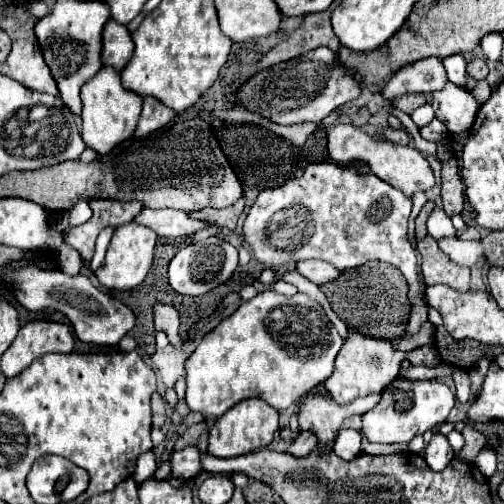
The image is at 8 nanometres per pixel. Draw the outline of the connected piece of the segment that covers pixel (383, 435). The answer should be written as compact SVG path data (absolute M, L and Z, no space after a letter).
M399 380L393 382L385 392L381 402L363 414L363 434L369 442L377 444L395 444L395 442L411 442L415 436L443 424L455 404L455 396L447 384L439 380Z

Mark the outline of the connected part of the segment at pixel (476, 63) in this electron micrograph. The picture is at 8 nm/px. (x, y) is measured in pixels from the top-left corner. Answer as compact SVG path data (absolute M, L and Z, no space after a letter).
M475 58L475 60L471 60L471 62L467 64L467 74L469 74L473 80L483 80L483 78L487 78L487 72L489 72L489 68L487 68L487 62L485 62L483 58Z

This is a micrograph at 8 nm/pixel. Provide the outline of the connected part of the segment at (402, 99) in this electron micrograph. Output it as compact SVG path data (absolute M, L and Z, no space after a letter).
M405 94L405 96L399 96L393 100L393 108L405 112L405 114L411 114L415 108L423 106L427 100L425 100L425 94Z

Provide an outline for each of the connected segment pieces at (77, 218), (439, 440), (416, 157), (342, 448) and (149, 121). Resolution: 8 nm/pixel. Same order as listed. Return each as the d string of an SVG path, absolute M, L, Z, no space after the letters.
M85 201L77 202L77 204L75 204L75 206L73 206L68 213L69 226L67 226L65 231L63 231L63 238L65 238L65 235L69 229L85 223L92 216L92 210L90 208L89 202Z
M441 434L433 436L431 444L425 450L425 460L427 460L429 468L431 470L445 470L453 458L455 458L455 454L453 454L447 438Z
M351 124L333 126L329 130L327 138L329 138L329 144L327 144L329 156L335 164L351 166L351 164L363 164L365 162L377 178L381 178L387 184L403 190L403 194L407 194L407 196L413 196L419 190L425 192L435 184L435 176L433 176L429 162L421 156L419 150L415 150L411 146L401 146L401 144L393 144L387 140L377 140L377 138L369 136L367 132L363 132L361 128L351 126Z
M341 430L339 440L335 442L335 454L343 456L345 460L357 458L361 454L361 432L357 430Z
M143 98L143 112L141 112L141 120L137 124L134 137L144 138L150 135L153 130L159 130L167 122L171 122L173 116L175 116L175 112L171 108L167 108L165 104L157 102L155 98Z

